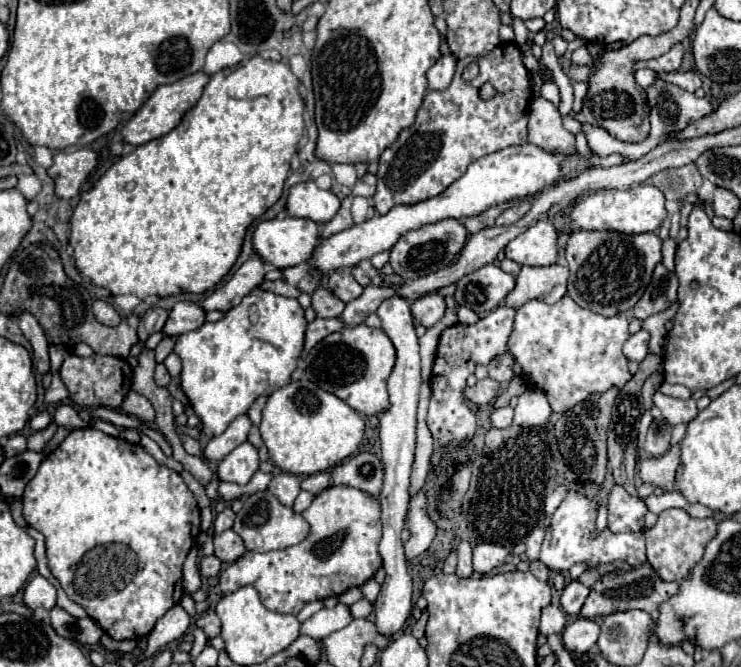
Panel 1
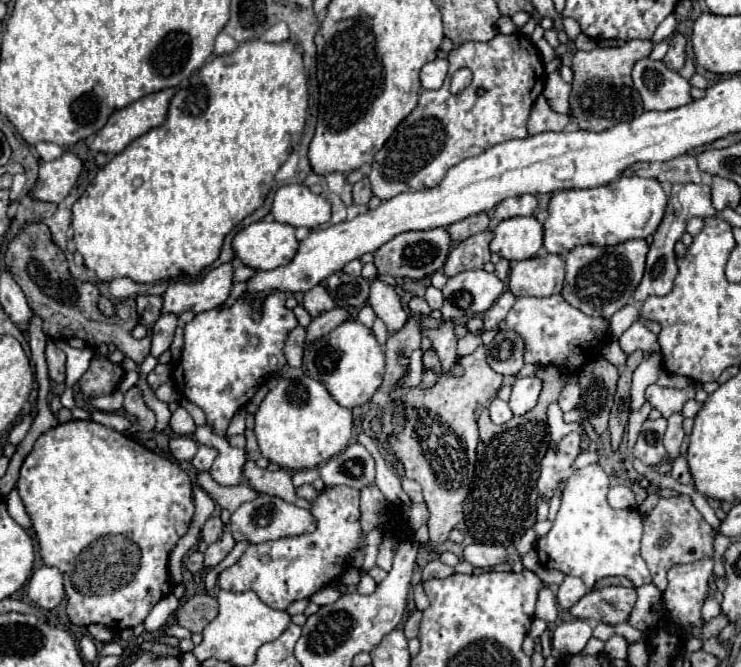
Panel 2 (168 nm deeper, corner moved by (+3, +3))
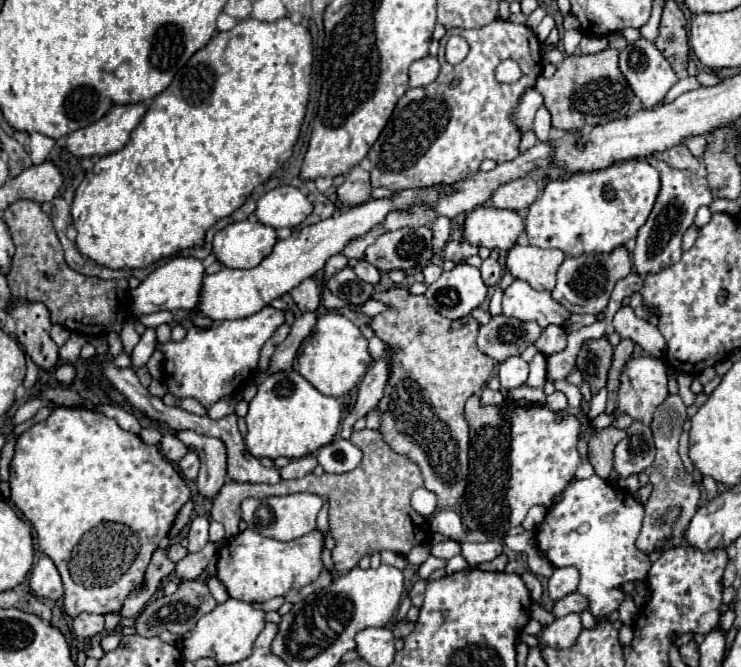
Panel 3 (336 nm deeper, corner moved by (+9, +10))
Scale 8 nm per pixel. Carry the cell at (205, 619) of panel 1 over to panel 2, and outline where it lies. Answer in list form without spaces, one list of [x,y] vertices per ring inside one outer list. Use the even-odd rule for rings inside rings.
[[[194,595],[184,601],[184,605],[176,611],[176,623],[190,629],[192,633],[200,633],[214,617],[218,615],[218,603],[210,595]]]

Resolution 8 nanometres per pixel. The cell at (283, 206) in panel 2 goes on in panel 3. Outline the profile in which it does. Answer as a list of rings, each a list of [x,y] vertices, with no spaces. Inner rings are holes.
[[[280,186],[258,200],[254,214],[260,224],[272,228],[296,228],[310,212],[312,204],[298,188]]]

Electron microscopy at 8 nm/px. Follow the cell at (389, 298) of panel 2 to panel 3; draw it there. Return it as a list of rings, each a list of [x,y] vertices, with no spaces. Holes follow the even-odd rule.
[[[358,260],[358,264],[352,270],[364,282],[370,282],[370,284],[378,284],[380,282],[380,272],[372,264],[368,264],[366,260]]]

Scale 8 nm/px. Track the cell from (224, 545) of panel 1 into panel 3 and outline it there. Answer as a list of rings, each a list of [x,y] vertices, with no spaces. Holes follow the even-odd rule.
[[[208,542],[196,554],[188,554],[180,562],[176,562],[176,568],[174,568],[176,578],[180,578],[180,580],[196,580],[200,576],[200,572],[208,566],[208,562],[210,562],[210,558],[214,554],[216,554],[216,544],[214,542]]]

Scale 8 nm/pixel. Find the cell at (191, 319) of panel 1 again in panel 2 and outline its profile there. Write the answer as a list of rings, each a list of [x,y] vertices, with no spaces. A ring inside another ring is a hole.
[[[162,315],[156,325],[154,325],[154,333],[152,333],[152,355],[160,357],[172,343],[174,333],[178,327],[178,315]]]

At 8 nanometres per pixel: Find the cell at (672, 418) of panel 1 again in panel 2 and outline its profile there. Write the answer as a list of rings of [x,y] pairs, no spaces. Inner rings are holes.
[[[650,385],[646,389],[646,401],[662,413],[662,417],[670,417],[674,413],[680,413],[684,403],[694,399],[696,385],[688,385],[686,389],[666,389],[658,385]]]

